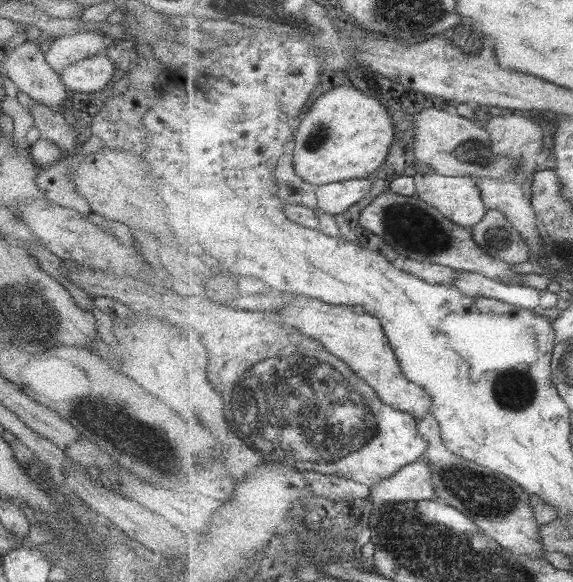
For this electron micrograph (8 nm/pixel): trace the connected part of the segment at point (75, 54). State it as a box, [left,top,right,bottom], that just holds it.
[45,31,118,73]

